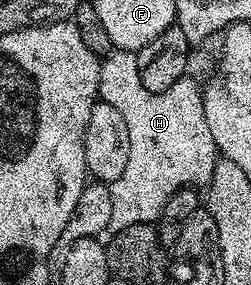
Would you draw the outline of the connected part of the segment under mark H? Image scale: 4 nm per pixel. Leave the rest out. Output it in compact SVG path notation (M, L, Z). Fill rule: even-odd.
M112 50L101 60L100 73L99 73L99 100L108 105L112 105L114 109L121 114L126 122L126 131L129 134L129 158L126 161L125 170L122 176L109 184L111 189L110 193L110 225L109 230L111 232L121 231L124 228L129 228L130 225L136 225L140 223L151 223L157 222L160 218L161 211L164 209L164 205L168 199L182 188L191 186L194 182L202 177L202 179L211 178L213 169L215 167L215 161L218 157L216 146L214 145L213 138L210 134L210 129L207 128L206 124L206 113L204 107L204 98L200 83L191 78L190 75L185 75L178 81L174 82L169 89L162 91L154 91L146 88L146 85L142 84L141 78L138 75L137 69L137 57L133 51L117 51Z

